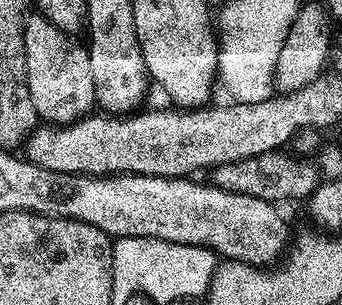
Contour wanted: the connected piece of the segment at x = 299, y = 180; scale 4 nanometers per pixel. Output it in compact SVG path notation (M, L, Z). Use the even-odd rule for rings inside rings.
M282 150L268 151L255 157L240 159L239 162L225 163L210 170L210 184L227 192L243 192L249 196L259 197L272 203L285 199L306 200L321 185L323 177L311 161L297 158Z

